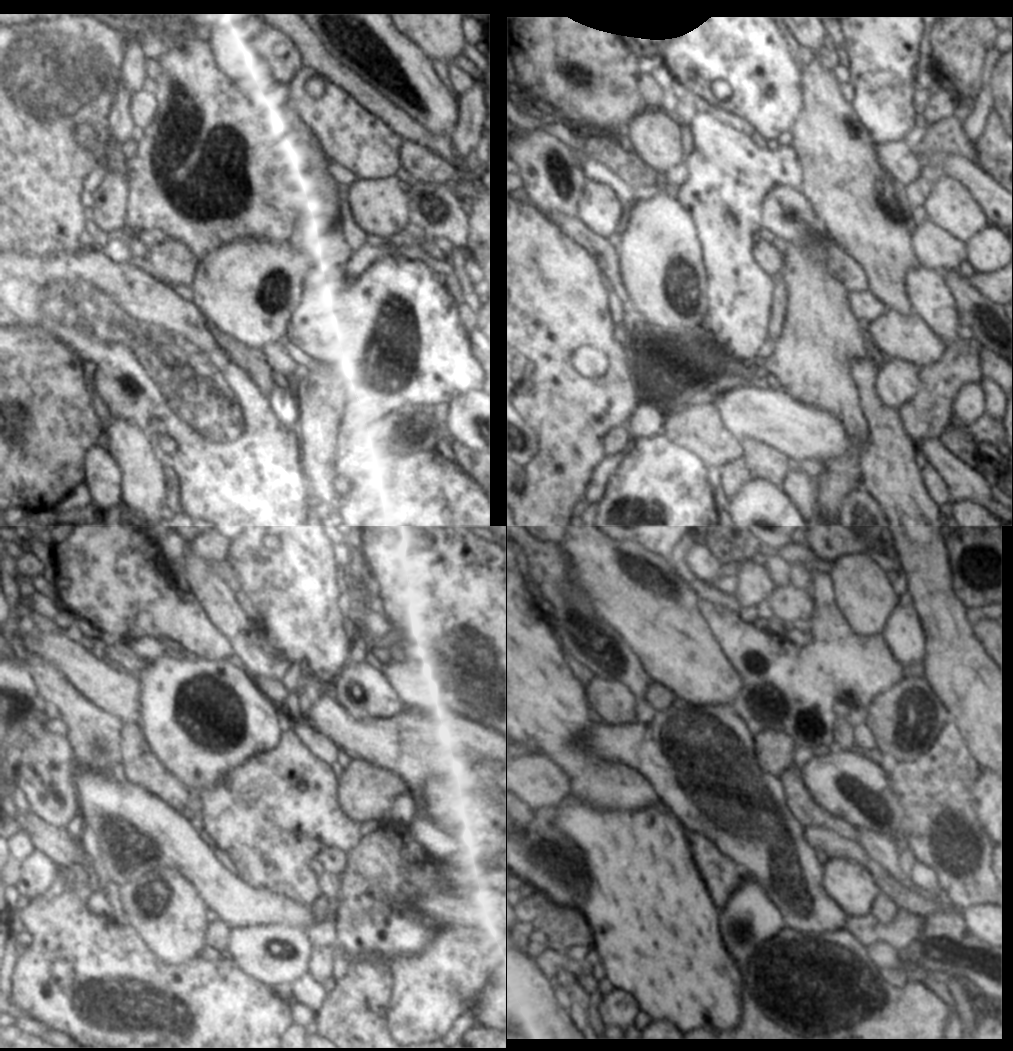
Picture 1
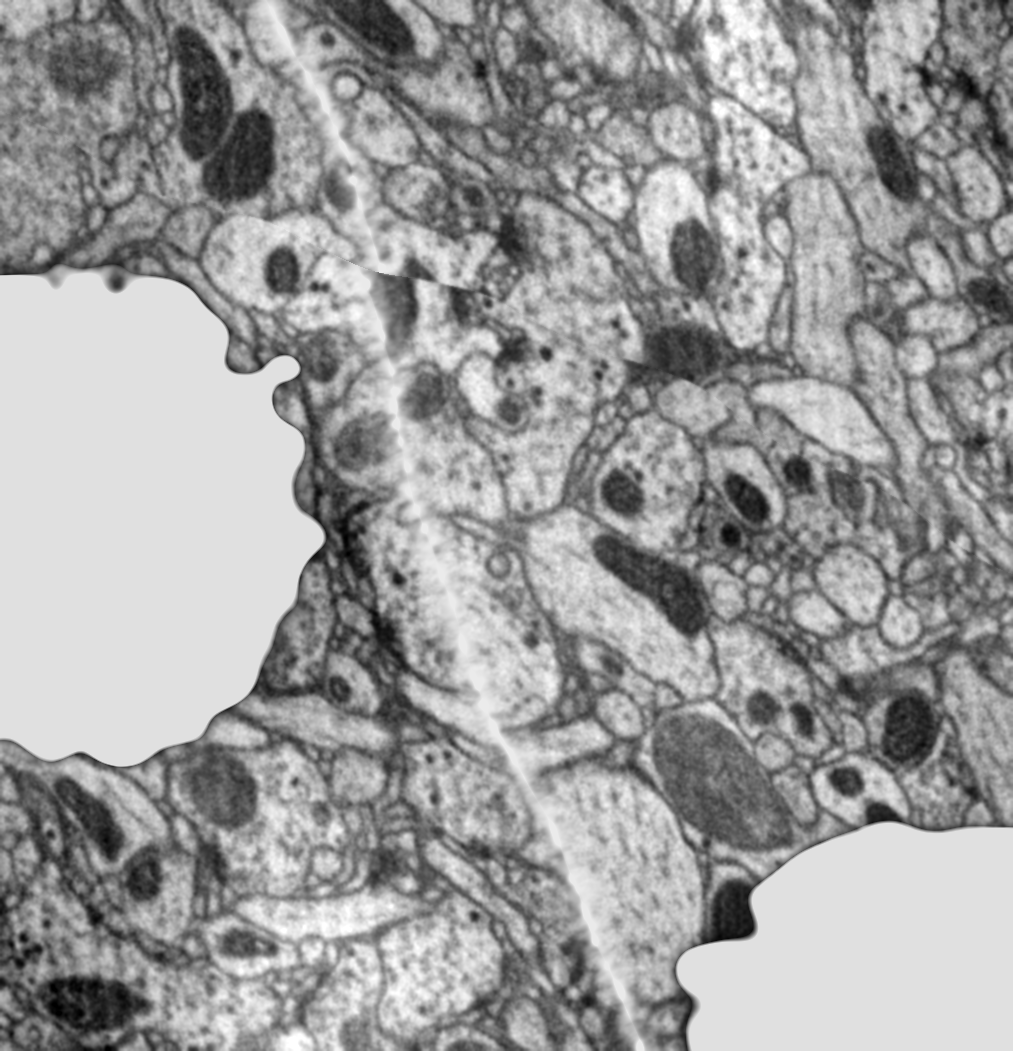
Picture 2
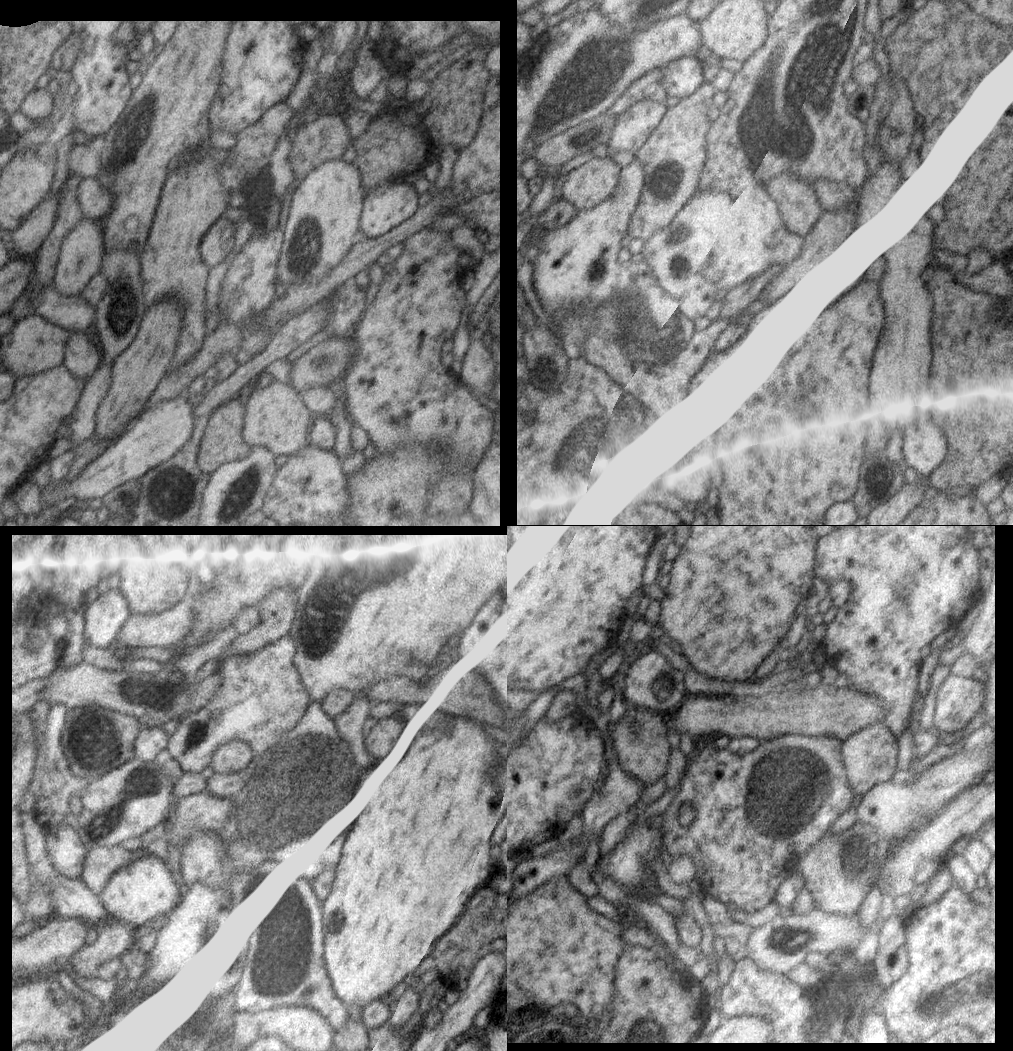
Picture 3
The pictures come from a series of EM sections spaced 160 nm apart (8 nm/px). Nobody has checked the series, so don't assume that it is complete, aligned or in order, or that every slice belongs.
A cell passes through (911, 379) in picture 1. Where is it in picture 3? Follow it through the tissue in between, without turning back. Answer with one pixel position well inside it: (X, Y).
(81, 358)

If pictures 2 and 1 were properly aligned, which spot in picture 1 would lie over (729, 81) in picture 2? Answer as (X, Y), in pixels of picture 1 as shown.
(715, 95)

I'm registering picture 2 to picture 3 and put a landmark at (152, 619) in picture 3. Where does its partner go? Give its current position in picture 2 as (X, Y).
(849, 613)

